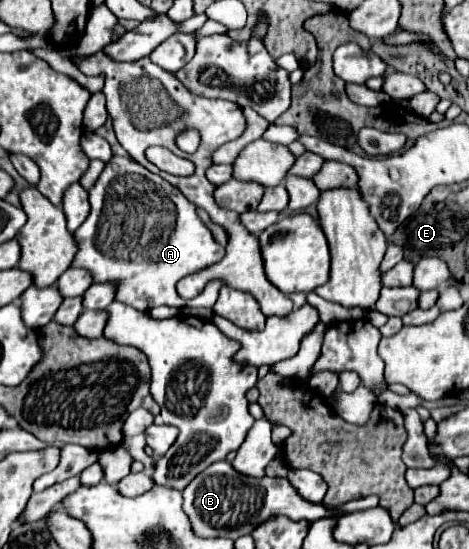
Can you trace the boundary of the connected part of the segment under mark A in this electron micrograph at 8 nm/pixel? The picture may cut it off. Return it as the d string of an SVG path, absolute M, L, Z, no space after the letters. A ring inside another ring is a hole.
M113 156L89 190L89 202L91 214L75 232L79 244L73 260L75 268L91 270L95 282L119 280L117 300L141 312L155 306L213 308L221 282L209 282L203 294L193 300L179 298L175 290L183 276L203 270L225 256L225 248L213 240L209 228L197 218L195 204L175 186L133 162L133 158Z

